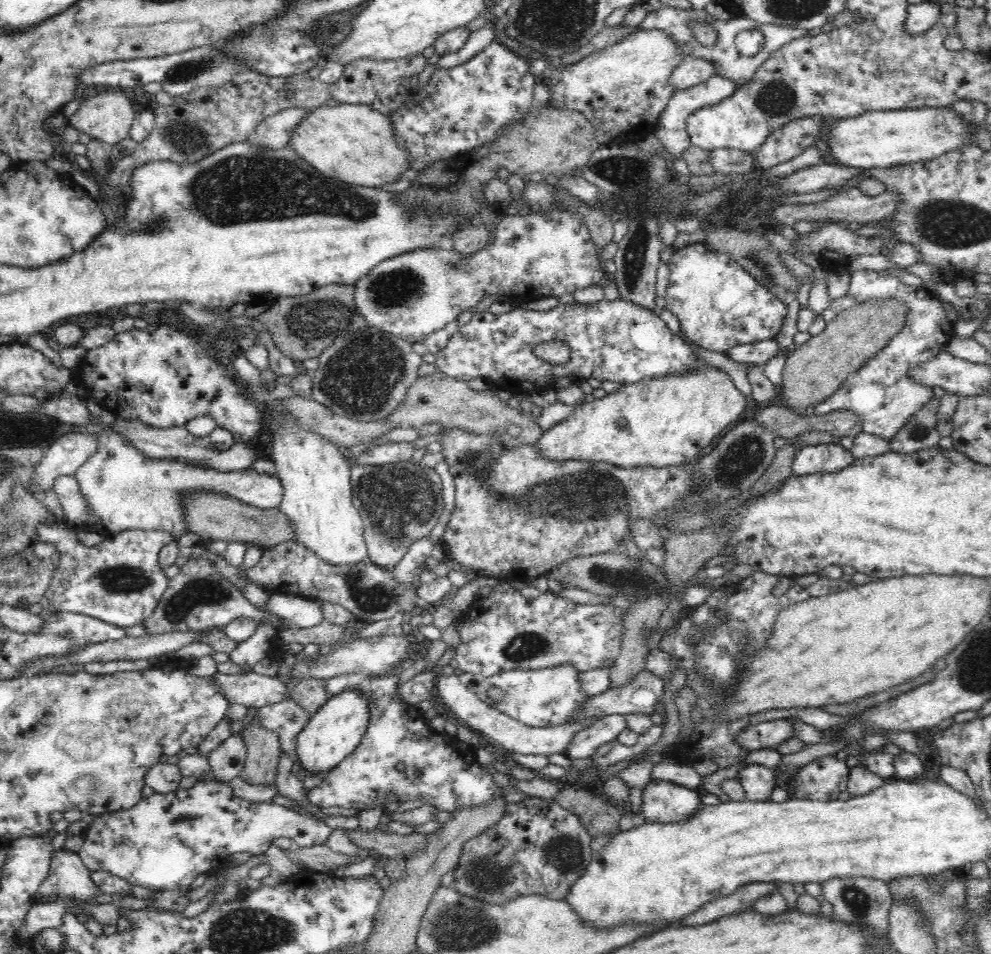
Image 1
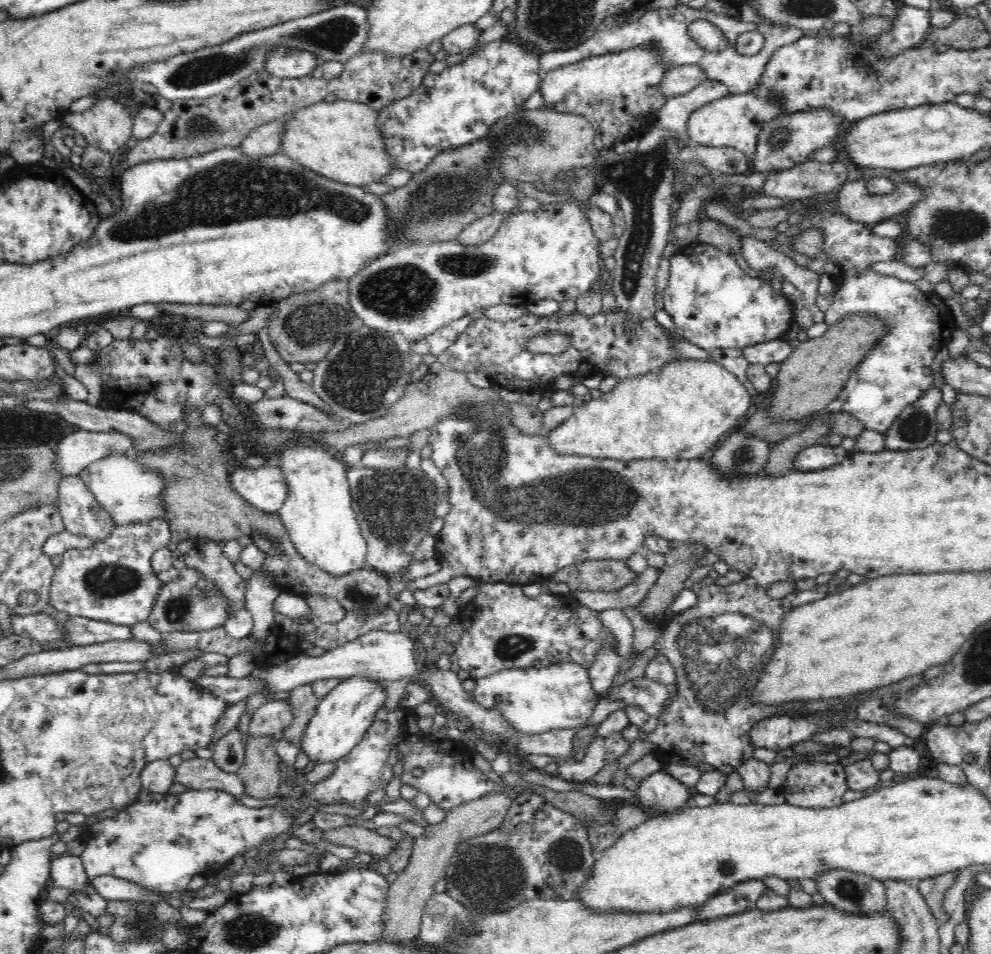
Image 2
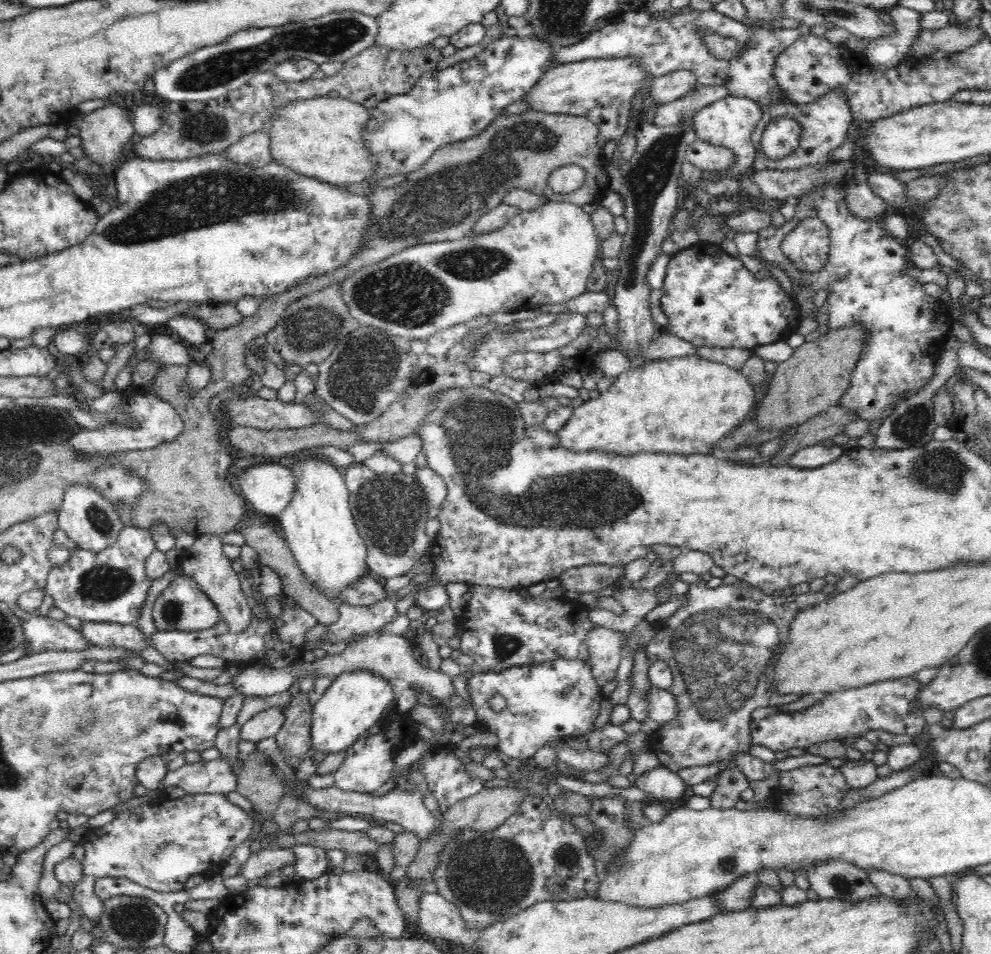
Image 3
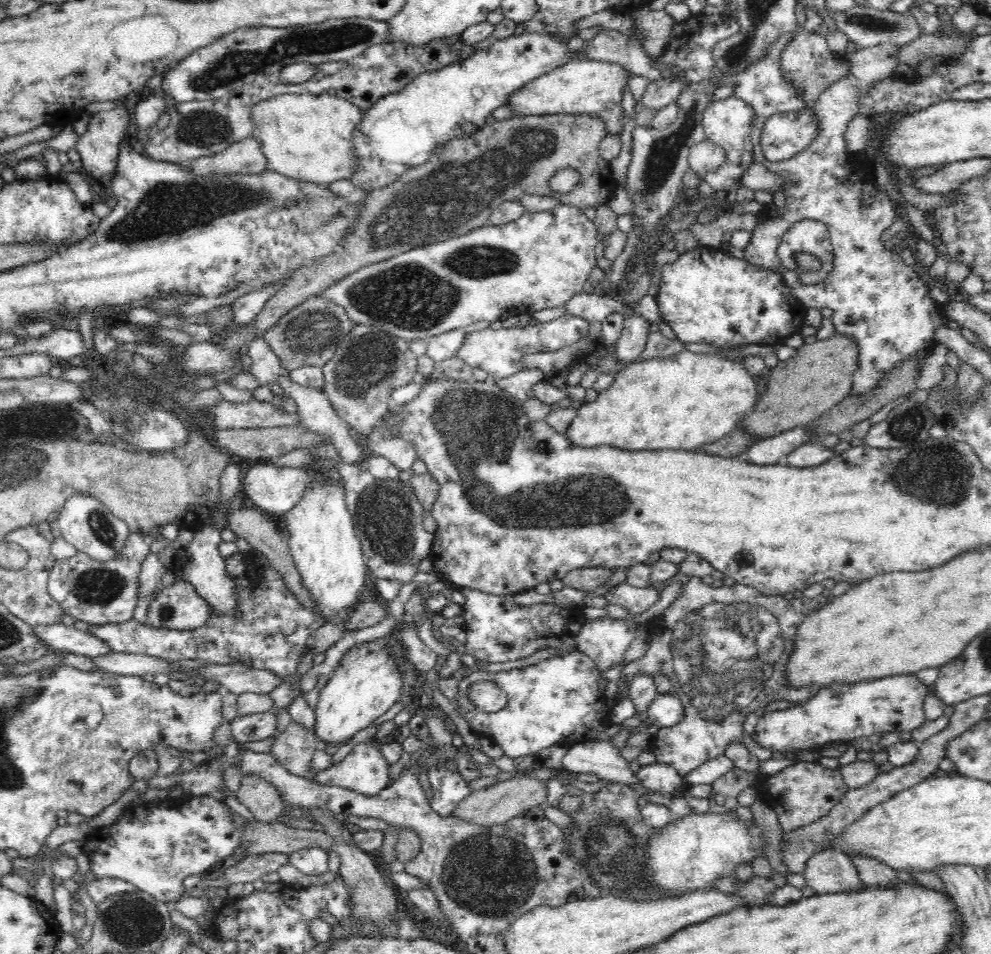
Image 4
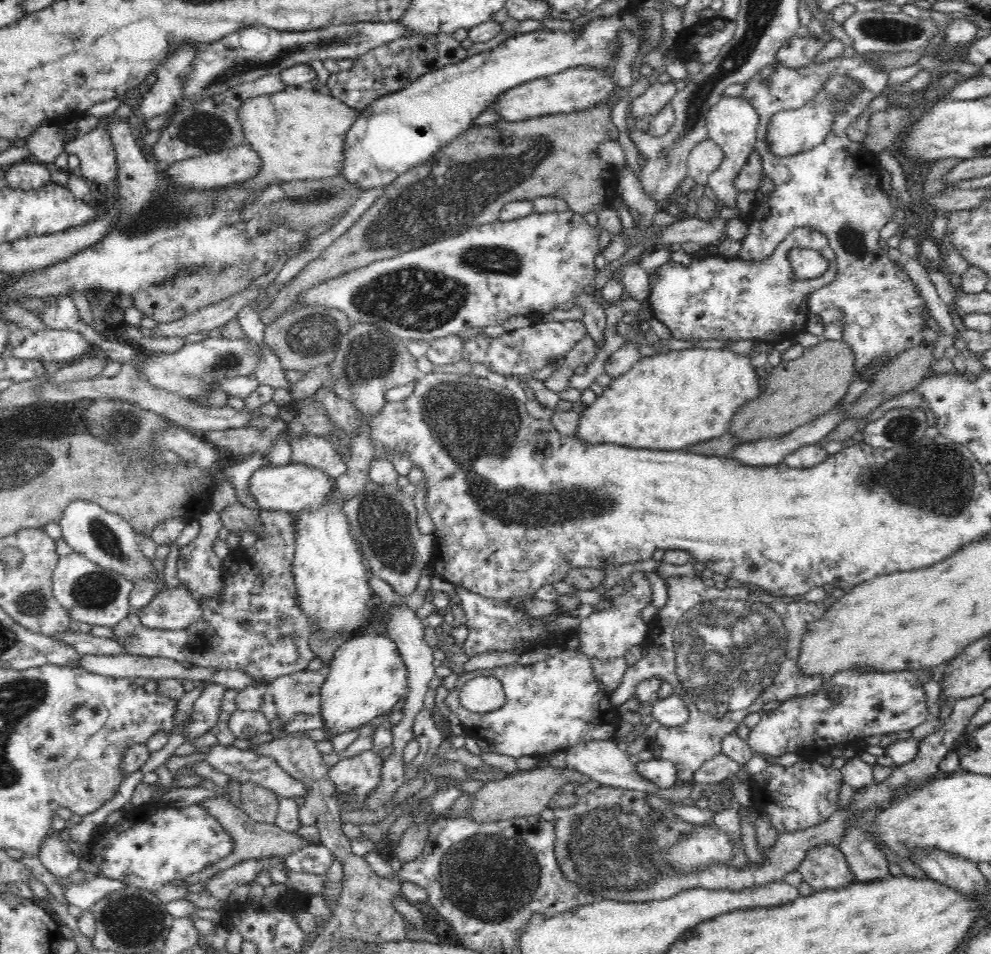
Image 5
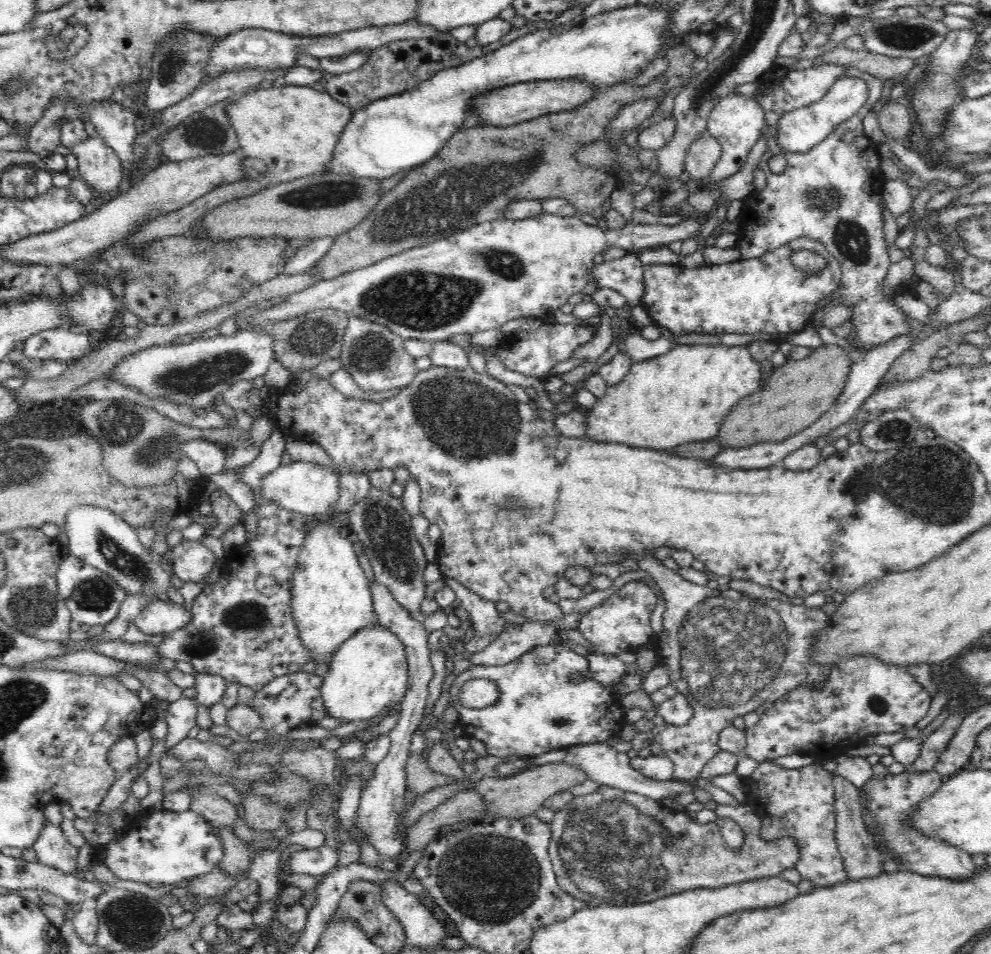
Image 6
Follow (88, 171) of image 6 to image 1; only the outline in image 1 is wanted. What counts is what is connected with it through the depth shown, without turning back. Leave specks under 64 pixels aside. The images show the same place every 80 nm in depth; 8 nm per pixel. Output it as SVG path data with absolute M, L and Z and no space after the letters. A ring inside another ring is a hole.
M122 89L103 91L82 101L80 108L68 118L67 124L86 132L91 139L114 146L129 137L136 115Z

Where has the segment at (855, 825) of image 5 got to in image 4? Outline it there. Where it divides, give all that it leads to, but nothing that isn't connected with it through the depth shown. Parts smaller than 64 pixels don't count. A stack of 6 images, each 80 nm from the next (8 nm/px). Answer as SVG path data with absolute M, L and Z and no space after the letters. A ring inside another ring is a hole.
M856 853L849 859L859 872L860 880L867 886L895 887L901 881L894 869L874 857Z

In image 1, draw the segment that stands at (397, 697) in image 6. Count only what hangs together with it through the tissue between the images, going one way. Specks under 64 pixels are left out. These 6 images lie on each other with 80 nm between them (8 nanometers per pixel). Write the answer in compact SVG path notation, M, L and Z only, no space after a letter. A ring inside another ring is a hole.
M342 690L342 693L332 695L332 698L309 718L310 722L297 737L296 762L301 763L302 769L308 770L308 774L331 771L352 754L362 741L369 726L370 706L371 700L358 690Z

